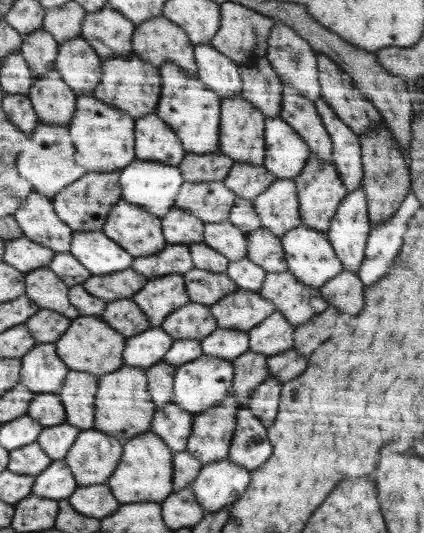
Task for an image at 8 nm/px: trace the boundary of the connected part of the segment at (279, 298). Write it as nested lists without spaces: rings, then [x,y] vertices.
[[[291,271],[267,273],[258,293],[267,301],[273,301],[277,310],[294,327],[306,324],[329,307],[320,289],[299,281]]]

